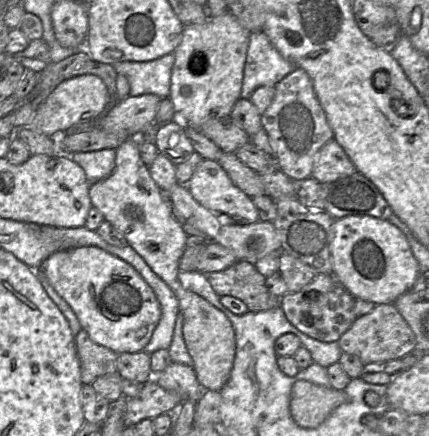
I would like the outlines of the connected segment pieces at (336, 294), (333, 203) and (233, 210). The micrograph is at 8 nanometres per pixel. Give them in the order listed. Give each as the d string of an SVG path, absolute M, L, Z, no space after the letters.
M315 274L313 280L298 292L287 292L281 305L287 320L303 334L321 342L336 342L357 319L354 313L355 297L334 275Z
M358 171L336 181L320 184L320 187L325 212L334 220L353 215L388 220L393 213L377 187Z
M202 160L186 184L193 198L215 214L223 213L239 225L259 221L252 198L232 182L217 161Z

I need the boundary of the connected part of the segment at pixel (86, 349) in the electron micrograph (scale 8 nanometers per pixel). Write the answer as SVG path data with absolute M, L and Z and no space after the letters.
M84 329L75 336L75 346L83 385L91 384L98 377L117 372L119 354L93 342Z

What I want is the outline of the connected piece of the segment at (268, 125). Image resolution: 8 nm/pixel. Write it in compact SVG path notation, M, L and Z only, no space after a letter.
M295 68L274 87L274 97L261 121L276 152L277 166L294 181L309 178L319 150L333 139L333 131L305 70Z

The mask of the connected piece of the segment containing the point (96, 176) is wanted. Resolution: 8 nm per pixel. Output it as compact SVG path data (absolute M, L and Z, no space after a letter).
M106 148L89 152L77 152L72 159L79 164L90 183L107 178L115 167L116 149Z

